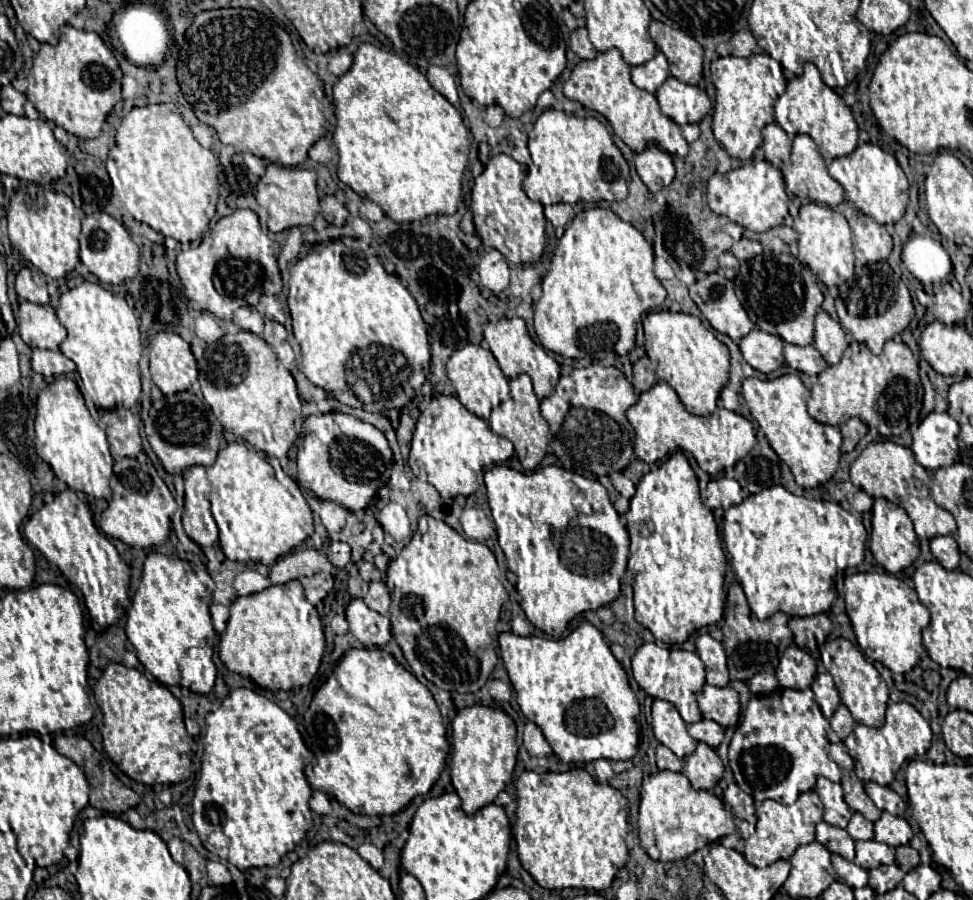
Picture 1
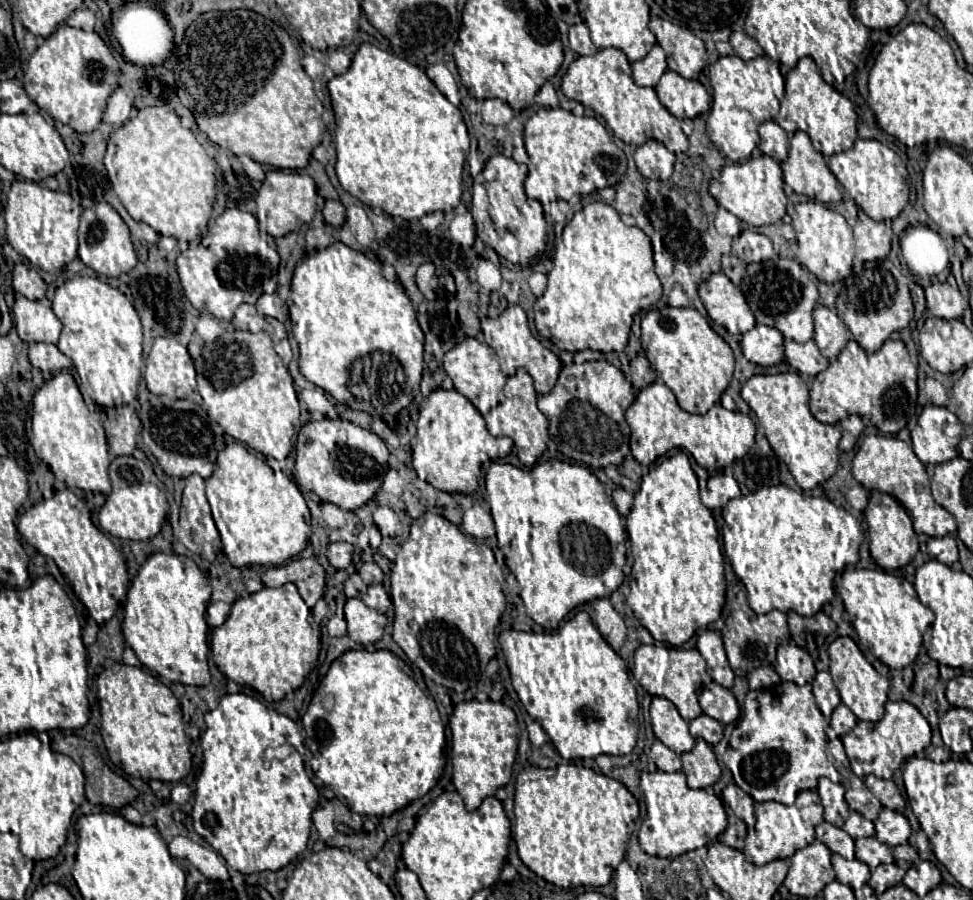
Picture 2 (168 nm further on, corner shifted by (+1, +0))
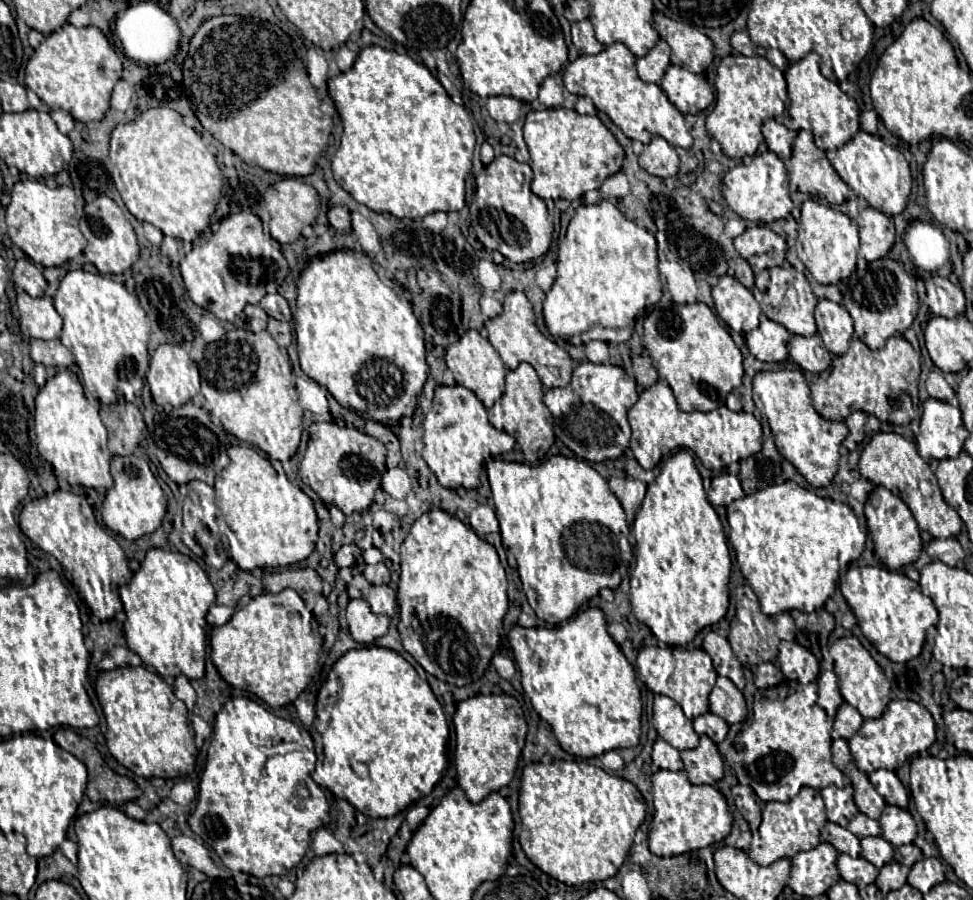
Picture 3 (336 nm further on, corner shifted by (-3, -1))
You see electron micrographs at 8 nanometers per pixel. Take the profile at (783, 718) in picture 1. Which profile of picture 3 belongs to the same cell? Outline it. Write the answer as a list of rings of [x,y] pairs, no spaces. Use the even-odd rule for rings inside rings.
[[[783,681],[775,687],[757,689],[753,701],[753,721],[749,727],[741,729],[727,753],[729,765],[735,771],[739,783],[747,783],[759,799],[767,801],[789,801],[793,799],[801,787],[823,789],[827,785],[845,787],[845,775],[831,761],[831,727],[833,719],[815,703],[817,701],[817,685],[815,683],[799,683],[799,681]]]

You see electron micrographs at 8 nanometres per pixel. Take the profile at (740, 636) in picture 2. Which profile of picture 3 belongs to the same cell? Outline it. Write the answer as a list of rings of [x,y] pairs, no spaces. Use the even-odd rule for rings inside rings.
[[[741,585],[733,593],[737,599],[737,613],[731,619],[731,629],[729,629],[729,643],[731,649],[735,651],[737,659],[751,667],[759,665],[765,661],[775,661],[777,659],[777,645],[781,641],[794,641],[797,628],[789,612],[783,612],[776,616],[764,615],[760,610],[760,604],[757,596],[749,585]]]

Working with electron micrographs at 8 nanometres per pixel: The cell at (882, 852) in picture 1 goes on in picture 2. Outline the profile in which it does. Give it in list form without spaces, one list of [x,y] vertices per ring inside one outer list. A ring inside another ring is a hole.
[[[857,838],[855,840],[855,858],[865,862],[869,868],[877,868],[879,864],[893,862],[893,850],[879,842],[877,838]]]

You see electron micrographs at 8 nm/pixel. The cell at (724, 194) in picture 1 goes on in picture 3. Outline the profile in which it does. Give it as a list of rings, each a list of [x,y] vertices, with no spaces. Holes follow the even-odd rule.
[[[771,151],[755,155],[749,165],[739,163],[731,171],[727,171],[727,175],[723,177],[723,197],[737,215],[755,223],[771,223],[775,219],[787,217],[793,209],[785,165]]]

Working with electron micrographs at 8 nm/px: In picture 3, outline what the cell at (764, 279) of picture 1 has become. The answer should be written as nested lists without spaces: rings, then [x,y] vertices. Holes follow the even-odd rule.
[[[781,265],[781,267],[767,269],[767,271],[757,271],[753,295],[755,295],[755,299],[759,299],[763,313],[771,321],[785,325],[795,335],[803,335],[803,337],[815,335],[817,327],[815,327],[815,319],[813,319],[813,309],[817,305],[817,297],[813,295],[807,277],[799,271],[795,271],[791,265]]]

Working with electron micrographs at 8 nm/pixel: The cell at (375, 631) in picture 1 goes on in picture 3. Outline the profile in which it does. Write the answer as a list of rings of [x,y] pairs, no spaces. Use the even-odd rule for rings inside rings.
[[[351,599],[346,608],[346,618],[351,637],[363,645],[385,635],[389,627],[389,617],[373,613],[365,599]]]

